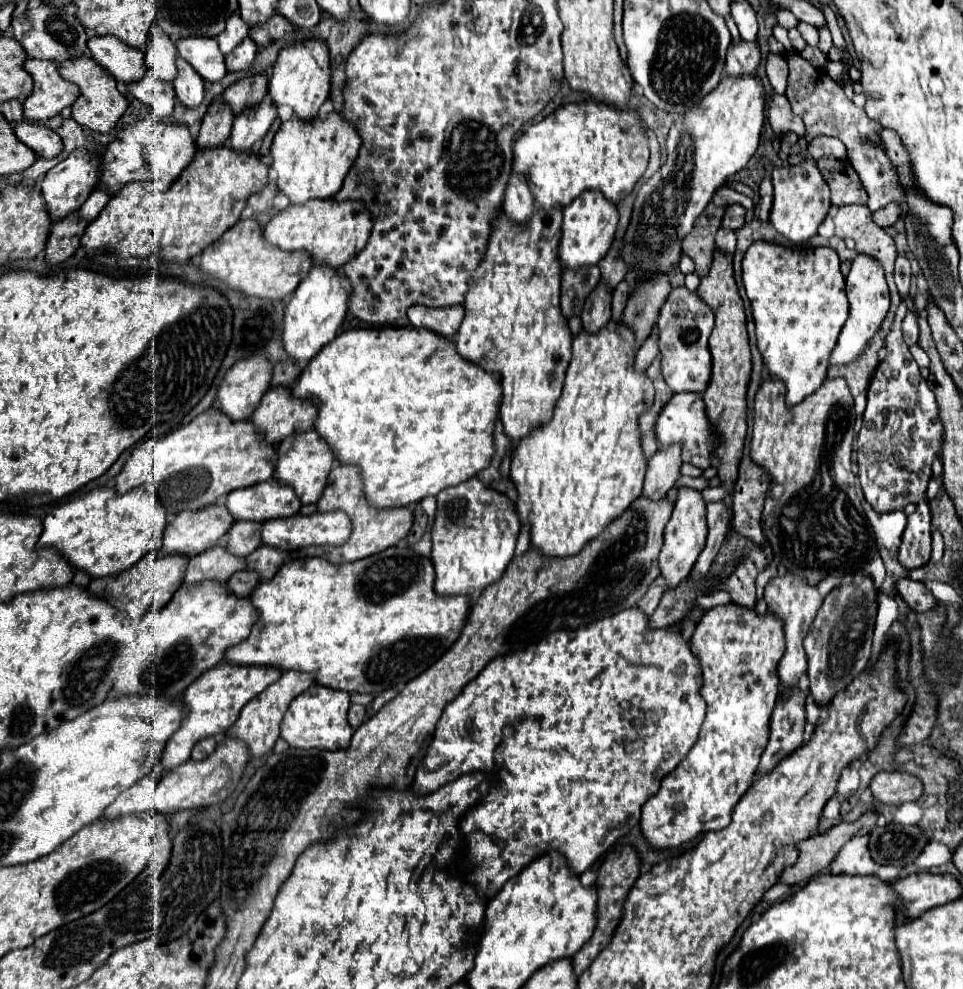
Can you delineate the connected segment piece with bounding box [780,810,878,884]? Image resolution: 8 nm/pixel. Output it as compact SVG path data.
M868 810L854 822L840 822L840 824L832 826L828 832L814 834L812 838L800 842L798 844L798 848L800 848L798 862L784 870L784 874L780 876L780 882L796 884L800 880L806 880L806 878L826 870L832 864L832 860L836 858L836 854L840 852L840 848L850 838L868 834L874 828L876 820L878 820L878 812Z

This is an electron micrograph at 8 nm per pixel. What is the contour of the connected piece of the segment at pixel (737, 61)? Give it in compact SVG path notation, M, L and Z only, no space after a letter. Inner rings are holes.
M732 42L726 56L726 74L738 76L738 74L750 74L756 72L760 64L760 46L758 42Z

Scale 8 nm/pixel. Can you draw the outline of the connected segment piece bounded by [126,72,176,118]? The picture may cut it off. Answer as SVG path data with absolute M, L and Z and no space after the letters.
M148 72L140 82L132 82L132 86L126 86L126 90L142 104L146 104L156 118L166 118L174 110L174 86L170 82L160 82L160 78L156 78L156 74L152 72Z

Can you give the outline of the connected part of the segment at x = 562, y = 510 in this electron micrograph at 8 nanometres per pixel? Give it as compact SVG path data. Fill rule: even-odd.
M610 320L596 334L580 330L572 342L572 360L552 418L548 424L536 426L512 454L510 478L518 488L518 518L522 524L530 524L530 544L540 548L546 556L564 558L578 554L586 542L602 534L642 492L646 458L642 454L638 418L652 406L654 386L646 372L634 370L634 344L636 336L622 320Z

